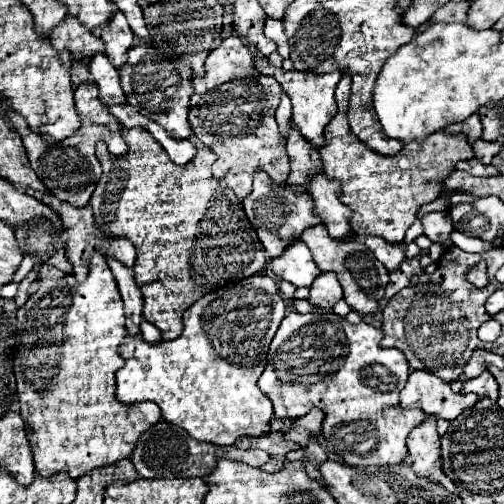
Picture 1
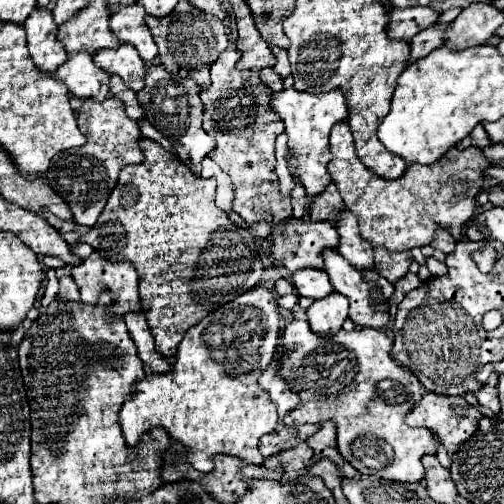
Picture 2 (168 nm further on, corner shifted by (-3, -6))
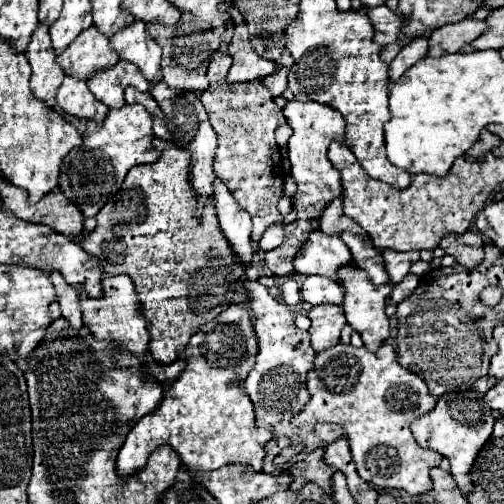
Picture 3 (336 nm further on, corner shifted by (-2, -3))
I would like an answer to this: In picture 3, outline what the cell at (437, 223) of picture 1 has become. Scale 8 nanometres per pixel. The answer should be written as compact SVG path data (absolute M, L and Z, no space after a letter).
M466 232L464 236L446 236L440 242L440 248L454 256L464 268L476 268L484 260L484 238L476 232Z

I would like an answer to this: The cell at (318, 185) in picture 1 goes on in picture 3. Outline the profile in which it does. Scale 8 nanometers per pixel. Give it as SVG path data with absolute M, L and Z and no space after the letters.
M344 232L344 236L340 236L340 238L350 248L354 264L358 268L366 270L374 284L392 284L388 278L388 272L384 268L384 260L380 258L380 252L372 246L372 240L362 240L360 236L354 236L348 232Z

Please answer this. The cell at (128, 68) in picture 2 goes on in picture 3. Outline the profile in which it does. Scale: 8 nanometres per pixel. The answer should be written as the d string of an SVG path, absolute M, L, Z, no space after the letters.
M120 60L116 68L110 68L108 72L96 72L92 80L88 80L90 92L104 102L108 108L122 108L124 102L124 88L134 86L142 92L148 92L150 84L140 76L140 70L134 64L124 64Z

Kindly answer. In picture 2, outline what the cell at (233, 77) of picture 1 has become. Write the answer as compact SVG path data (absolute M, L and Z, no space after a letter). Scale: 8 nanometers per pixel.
M225 49L211 65L211 87L199 93L205 107L203 129L217 143L209 157L231 177L235 187L233 209L257 237L267 237L271 221L281 221L291 215L291 197L279 191L275 173L275 137L283 133L285 127L271 105L273 91L259 79L257 69L239 71L235 67L239 57L241 51Z

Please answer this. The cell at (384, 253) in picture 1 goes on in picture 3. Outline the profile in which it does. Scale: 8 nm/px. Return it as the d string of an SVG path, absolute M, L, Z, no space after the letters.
M382 250L382 258L386 262L386 270L390 274L390 280L394 284L398 284L410 272L410 266L420 260L420 252L416 252L416 250L410 250L410 252Z

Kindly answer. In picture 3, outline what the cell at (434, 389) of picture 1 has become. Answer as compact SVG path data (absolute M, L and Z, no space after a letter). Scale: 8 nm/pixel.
M448 392L438 398L436 408L428 416L422 416L420 420L416 420L416 424L412 424L412 432L414 432L416 442L422 448L436 450L438 454L442 454L450 460L450 464L452 464L450 472L452 472L458 488L462 490L462 494L468 496L472 492L470 470L476 462L478 452L490 440L494 422L496 422L496 416L494 416L492 408L484 402L480 392Z

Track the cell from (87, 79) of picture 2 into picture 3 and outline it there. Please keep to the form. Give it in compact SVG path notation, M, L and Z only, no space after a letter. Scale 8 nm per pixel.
M74 76L64 78L56 100L66 114L76 116L80 120L94 120L96 124L102 124L108 114L108 106L100 104L100 100L96 100L92 92L88 92L86 82L76 80Z

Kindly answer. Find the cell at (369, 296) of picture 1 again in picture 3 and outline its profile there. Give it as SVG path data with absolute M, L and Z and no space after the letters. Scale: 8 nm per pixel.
M348 266L348 268L340 268L338 272L340 276L340 286L344 288L344 314L348 324L362 336L364 346L370 352L376 352L382 342L386 342L390 338L390 322L386 316L386 296L392 292L390 284L384 286L376 286L370 282L368 274L356 266Z

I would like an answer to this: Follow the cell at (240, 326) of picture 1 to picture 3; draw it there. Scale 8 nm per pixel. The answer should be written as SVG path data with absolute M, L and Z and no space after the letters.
M246 304L228 306L190 338L184 372L164 392L160 406L130 430L116 460L118 476L130 478L142 472L148 456L162 444L172 446L190 472L218 470L226 464L244 464L254 472L262 470L264 446L272 440L272 434L256 428L252 400L244 392L244 378L256 360L256 334L246 308Z

